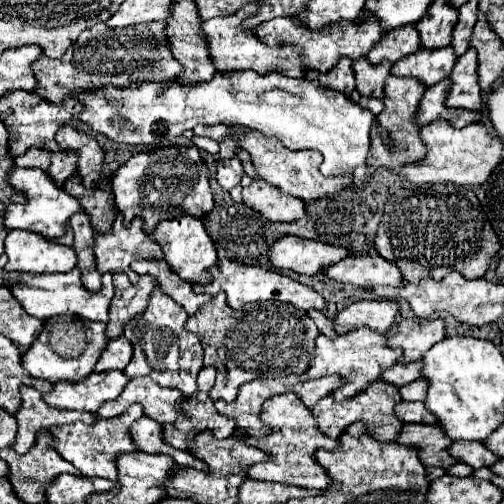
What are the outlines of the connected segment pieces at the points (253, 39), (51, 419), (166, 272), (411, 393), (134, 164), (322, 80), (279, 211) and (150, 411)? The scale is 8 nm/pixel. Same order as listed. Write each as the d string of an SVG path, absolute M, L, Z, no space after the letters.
M260 2L254 4L246 4L246 8L240 8L234 16L226 16L226 18L212 18L204 22L204 32L206 38L210 40L210 56L214 56L214 64L220 72L234 72L234 70L254 70L260 74L266 72L280 72L288 78L302 78L306 76L306 66L302 60L302 50L298 50L296 46L290 44L280 44L278 48L270 48L268 44L264 44L254 30L244 30L242 22L250 16L254 16L254 12L260 10Z
M22 386L22 408L16 414L18 418L18 436L14 442L14 450L18 454L26 454L38 440L40 430L48 430L60 424L72 424L72 422L84 422L94 424L98 420L92 412L78 412L78 410L58 410L44 402L42 394L30 386Z
M134 260L132 268L138 274L152 274L162 292L166 292L170 298L174 298L178 304L182 304L186 308L186 312L192 316L196 314L206 302L212 300L212 296L206 294L196 294L194 286L186 280L182 280L170 266L166 260Z
M418 378L400 388L402 400L426 400L426 392L428 392L428 382L424 378Z
M170 146L134 154L114 174L112 192L116 196L118 210L124 214L124 220L130 222L134 216L142 216L148 234L154 232L162 220L174 220L182 216L204 218L214 208L210 172L198 148L194 146Z
M342 58L330 72L322 74L316 70L308 72L310 80L316 80L318 84L322 84L324 88L342 92L344 96L350 96L356 88L356 80L354 80L354 70L352 70L352 60L350 58Z
M258 178L242 192L244 204L262 212L268 220L280 222L294 222L306 216L306 202L284 194L280 188L268 184L266 180Z
M132 378L130 384L124 388L122 396L102 404L98 416L104 420L120 416L130 408L130 404L138 402L146 408L146 416L154 418L160 424L174 424L180 416L188 418L180 410L182 400L184 396L178 394L178 390L174 388L162 388L150 378Z

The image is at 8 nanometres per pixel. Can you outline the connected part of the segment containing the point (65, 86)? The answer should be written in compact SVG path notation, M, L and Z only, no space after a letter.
M162 20L126 28L110 28L102 22L82 32L60 60L42 56L42 60L34 64L34 74L38 80L34 92L42 98L48 96L48 100L52 100L54 96L64 98L70 92L94 92L104 86L128 88L134 82L178 84L182 64L172 56L170 40L166 36L166 24Z

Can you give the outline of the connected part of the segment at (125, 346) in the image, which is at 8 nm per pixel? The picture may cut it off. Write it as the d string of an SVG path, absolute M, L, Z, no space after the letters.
M120 336L118 340L110 340L110 344L106 346L106 352L102 352L94 372L124 370L130 360L132 360L132 344L126 336Z

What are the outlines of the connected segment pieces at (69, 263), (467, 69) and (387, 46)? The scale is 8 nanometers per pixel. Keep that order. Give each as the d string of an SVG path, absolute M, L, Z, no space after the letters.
M12 230L6 236L6 254L8 272L30 274L70 272L78 264L72 246L52 242L30 230Z
M470 48L464 56L458 58L458 64L454 66L450 80L452 80L452 90L448 94L446 106L482 110L484 98L482 98L482 88L478 84L478 54L474 52L474 48Z
M414 26L394 28L384 34L384 38L374 46L374 50L370 50L366 58L370 60L370 64L380 64L382 60L398 62L402 56L414 54L420 48L420 36Z

